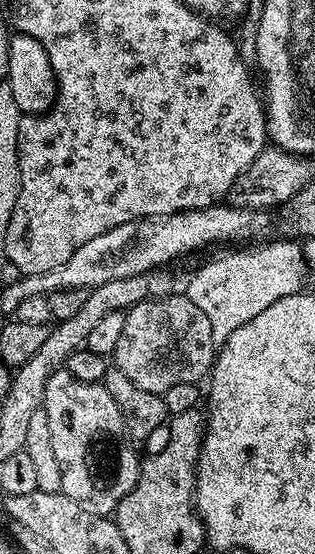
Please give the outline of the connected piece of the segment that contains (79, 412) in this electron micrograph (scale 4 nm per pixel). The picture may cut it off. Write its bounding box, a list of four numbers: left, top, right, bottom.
[43,369,140,516]

